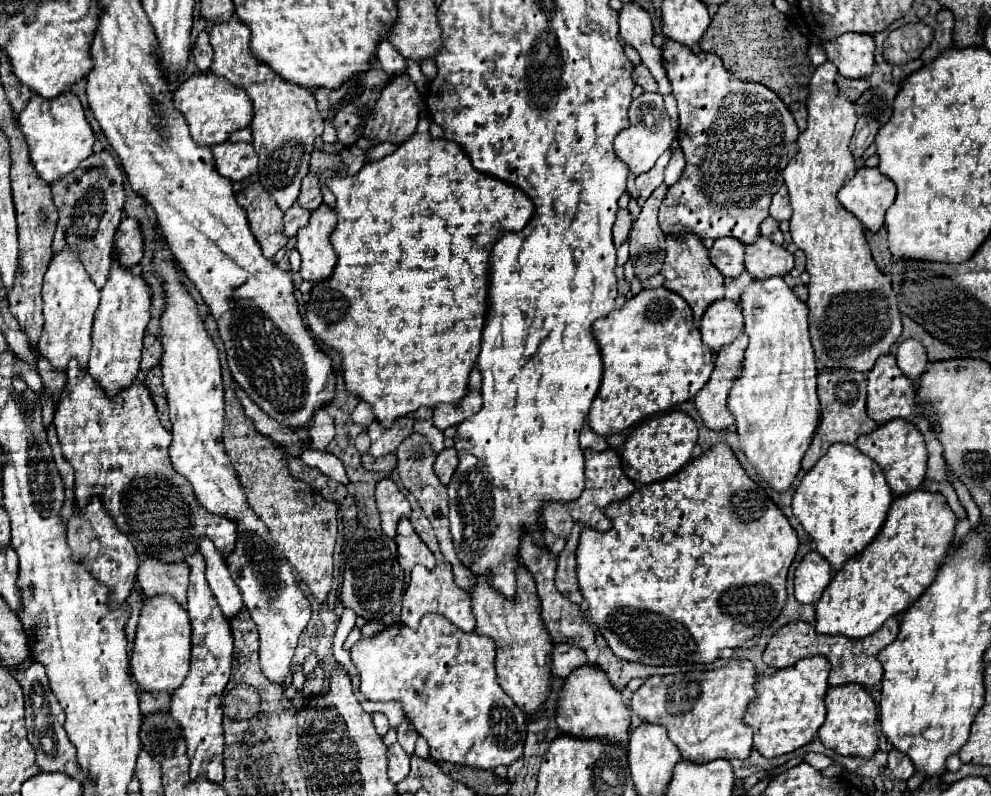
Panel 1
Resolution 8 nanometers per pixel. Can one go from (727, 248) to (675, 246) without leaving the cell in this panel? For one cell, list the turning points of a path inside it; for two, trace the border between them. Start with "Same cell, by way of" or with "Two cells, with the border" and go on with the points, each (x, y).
Two cells, with the border (708, 250), (708, 256), (711, 260), (711, 263), (717, 269), (719, 269), (719, 271), (724, 275), (724, 278), (726, 280)

